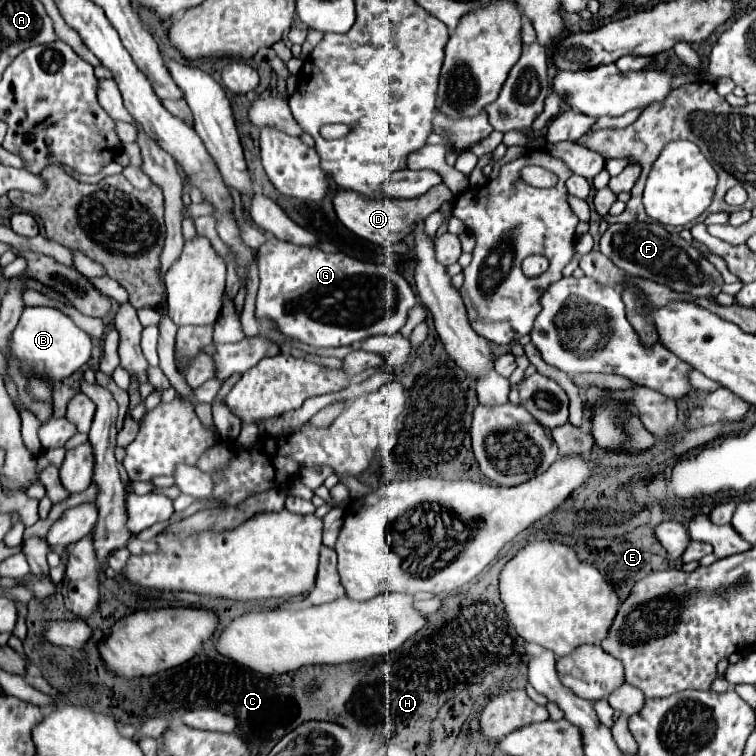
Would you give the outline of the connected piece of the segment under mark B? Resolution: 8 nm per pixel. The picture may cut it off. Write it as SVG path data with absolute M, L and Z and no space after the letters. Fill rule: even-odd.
M24 307L22 317L10 337L10 349L14 355L8 359L8 373L18 385L18 365L44 377L50 379L52 383L70 377L74 371L78 371L84 363L88 363L90 353L92 353L92 339L88 333L84 333L66 313L54 307Z

